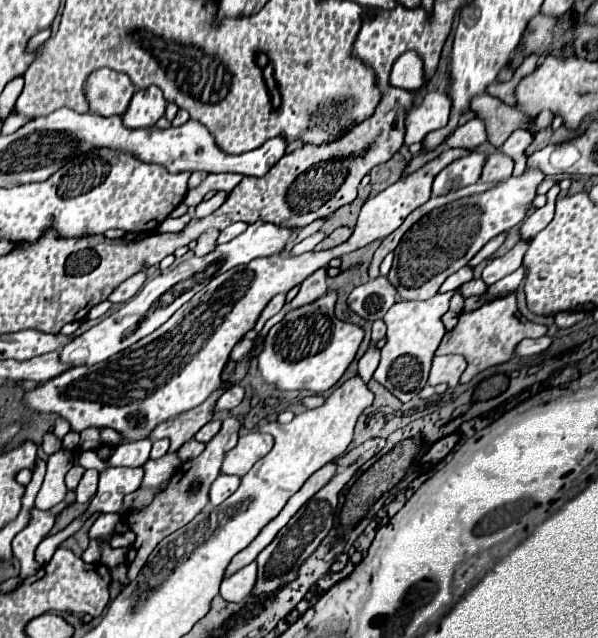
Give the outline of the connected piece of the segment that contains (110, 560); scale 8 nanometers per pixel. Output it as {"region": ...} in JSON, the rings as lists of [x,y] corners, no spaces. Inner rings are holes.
{"region":[[[105,543],[101,561],[103,561],[107,567],[115,567],[117,563],[125,561],[125,557],[127,557],[127,549],[111,549],[111,547]]]}

